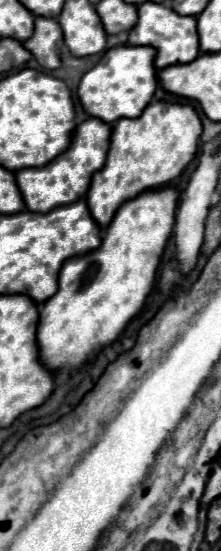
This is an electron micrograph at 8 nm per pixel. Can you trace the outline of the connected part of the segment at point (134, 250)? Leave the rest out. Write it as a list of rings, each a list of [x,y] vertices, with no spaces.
[[[174,186],[144,190],[140,196],[120,206],[114,220],[108,224],[108,230],[100,248],[86,252],[82,256],[76,256],[64,264],[60,272],[60,288],[56,296],[48,298],[42,304],[40,322],[38,322],[40,358],[50,370],[58,372],[64,368],[70,368],[70,370],[78,368],[96,352],[96,348],[112,344],[120,336],[124,326],[130,322],[130,318],[134,318],[140,312],[146,296],[152,290],[160,258],[170,238],[176,206],[178,206],[178,190]]]

